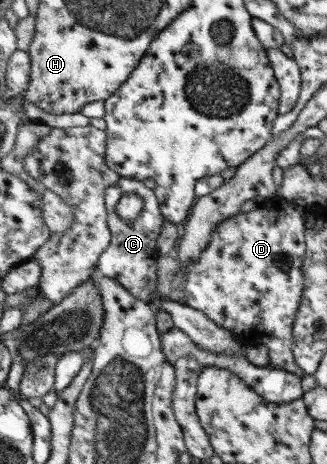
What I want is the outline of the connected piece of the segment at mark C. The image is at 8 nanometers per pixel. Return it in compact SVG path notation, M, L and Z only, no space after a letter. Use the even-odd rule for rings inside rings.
M122 177L118 184L114 184L114 186L110 186L106 190L105 204L109 212L109 227L111 228L112 238L109 249L100 257L97 269L104 275L116 279L127 289L130 289L132 294L148 303L158 278L156 246L160 235L162 235L162 228L165 223L161 202L155 194L155 190L150 190L144 182ZM128 194L138 194L144 199L144 210L142 210L138 219L131 224L124 223L116 213L120 200Z

